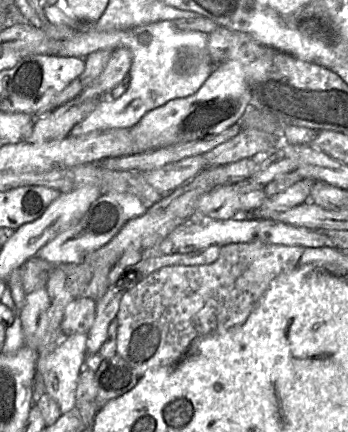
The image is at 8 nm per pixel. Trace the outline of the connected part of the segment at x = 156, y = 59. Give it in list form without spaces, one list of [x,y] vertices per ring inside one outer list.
[[[166,20],[166,21],[159,21],[159,22],[153,22],[145,25],[135,26],[132,28],[129,28],[127,30],[114,30],[114,31],[100,31],[98,30],[95,25],[93,25],[91,28],[88,28],[82,32],[78,32],[77,35],[72,35],[70,38],[66,39],[58,39],[55,43],[55,54],[46,54],[46,55],[57,55],[61,57],[80,57],[85,58],[89,54],[100,51],[100,50],[109,50],[114,51],[119,48],[127,48],[131,54],[132,54],[132,65],[131,69],[129,71],[129,77],[130,77],[130,84],[127,91],[118,99],[109,99],[108,96],[104,97],[102,100],[98,102],[96,107],[85,117],[81,122],[79,122],[77,125],[73,127],[71,130],[70,135],[72,136],[82,136],[87,135],[95,131],[102,131],[102,130],[108,130],[108,129],[117,129],[117,128],[132,128],[134,125],[136,125],[147,113],[150,111],[157,109],[166,103],[168,103],[171,100],[177,99],[177,98],[185,98],[188,96],[191,96],[195,94],[207,81],[209,76],[214,72],[216,67],[218,66],[215,64],[209,54],[208,51],[208,40],[209,40],[209,34],[203,33],[203,32],[196,32],[196,31],[180,31],[174,26],[174,21]]]

